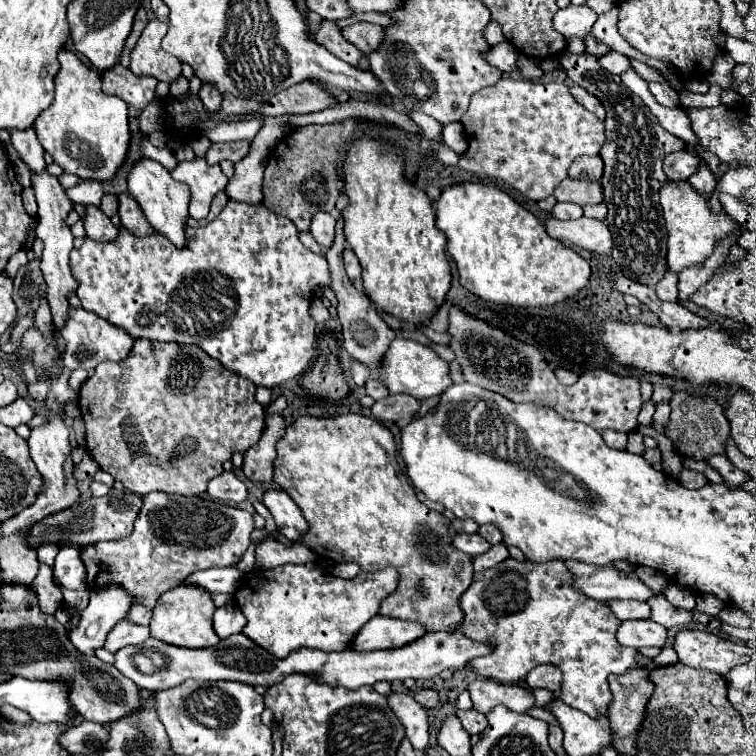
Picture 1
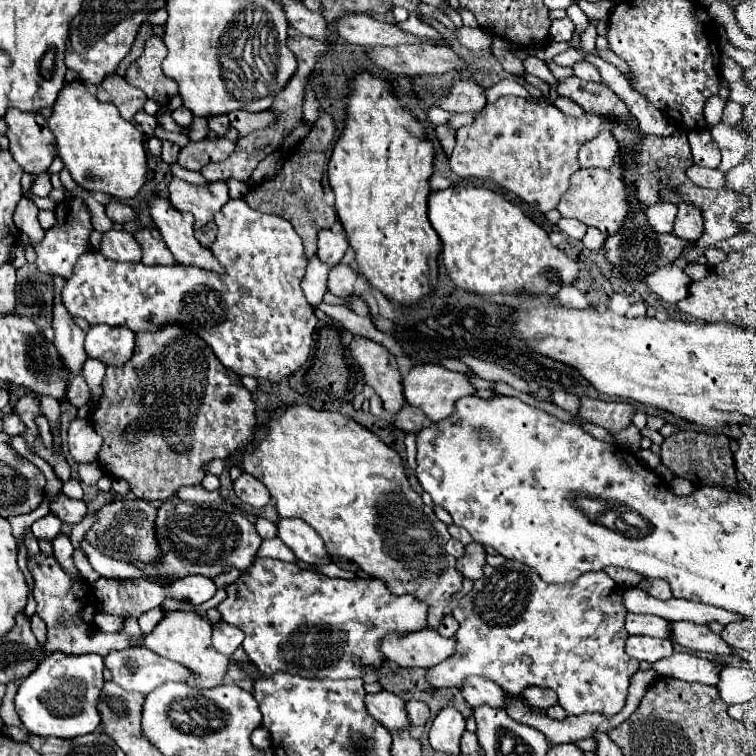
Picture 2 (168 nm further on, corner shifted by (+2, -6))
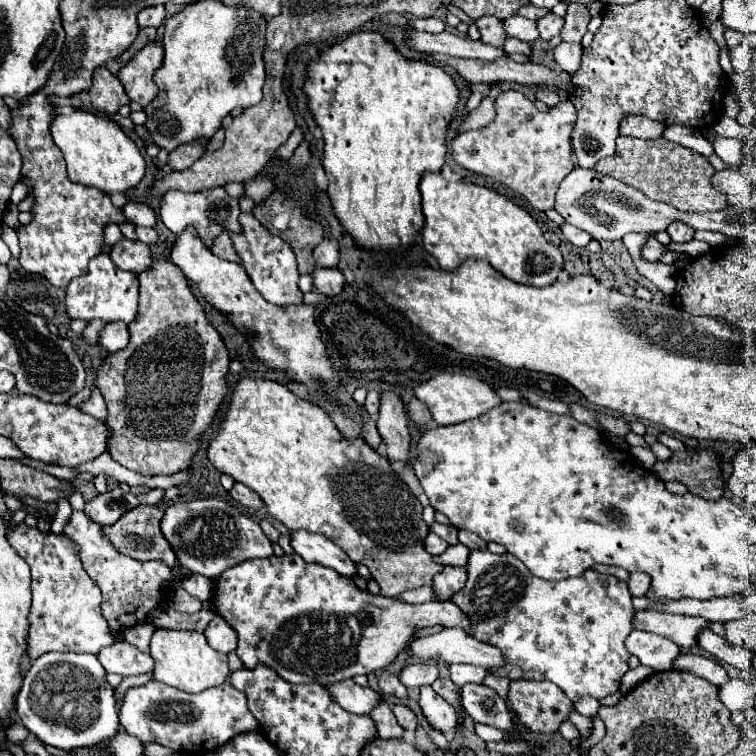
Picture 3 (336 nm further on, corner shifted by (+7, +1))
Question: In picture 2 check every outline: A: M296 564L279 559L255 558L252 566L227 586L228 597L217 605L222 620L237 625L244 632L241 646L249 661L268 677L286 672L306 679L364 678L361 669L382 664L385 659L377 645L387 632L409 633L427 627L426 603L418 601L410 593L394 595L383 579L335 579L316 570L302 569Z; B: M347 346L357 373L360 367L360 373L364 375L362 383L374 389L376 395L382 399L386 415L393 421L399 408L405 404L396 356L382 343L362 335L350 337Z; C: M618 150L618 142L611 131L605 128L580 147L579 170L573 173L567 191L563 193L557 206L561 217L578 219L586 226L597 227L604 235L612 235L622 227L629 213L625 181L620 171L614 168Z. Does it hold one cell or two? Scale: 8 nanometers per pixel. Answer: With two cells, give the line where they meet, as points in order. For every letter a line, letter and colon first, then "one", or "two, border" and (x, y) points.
A: one
B: one
C: two, border (614, 168), (591, 167), (579, 169)

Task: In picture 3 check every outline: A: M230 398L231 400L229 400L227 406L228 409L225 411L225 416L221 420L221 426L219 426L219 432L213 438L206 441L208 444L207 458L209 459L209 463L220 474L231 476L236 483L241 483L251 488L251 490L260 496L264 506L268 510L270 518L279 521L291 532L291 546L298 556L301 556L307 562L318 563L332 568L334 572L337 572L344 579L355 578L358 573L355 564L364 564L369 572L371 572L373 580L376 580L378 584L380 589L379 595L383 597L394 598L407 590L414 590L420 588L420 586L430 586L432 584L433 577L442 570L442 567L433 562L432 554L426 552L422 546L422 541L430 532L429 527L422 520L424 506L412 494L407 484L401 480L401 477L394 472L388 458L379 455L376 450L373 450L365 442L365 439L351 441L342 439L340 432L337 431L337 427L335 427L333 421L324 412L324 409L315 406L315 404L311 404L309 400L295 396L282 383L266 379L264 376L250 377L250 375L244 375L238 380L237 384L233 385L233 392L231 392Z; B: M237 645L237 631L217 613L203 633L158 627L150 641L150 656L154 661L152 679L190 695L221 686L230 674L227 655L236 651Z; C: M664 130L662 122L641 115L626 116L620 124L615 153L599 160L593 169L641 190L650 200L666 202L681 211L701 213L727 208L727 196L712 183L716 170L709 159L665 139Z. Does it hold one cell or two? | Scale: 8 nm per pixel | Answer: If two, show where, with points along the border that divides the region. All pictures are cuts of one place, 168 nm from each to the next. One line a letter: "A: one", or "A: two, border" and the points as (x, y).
A: two, border (291, 532), (297, 529), (305, 529), (311, 532), (323, 533), (334, 541), (355, 563)
B: two, border (202, 633), (210, 647), (226, 655)
C: two, border (620, 135), (632, 135), (643, 139), (662, 137)

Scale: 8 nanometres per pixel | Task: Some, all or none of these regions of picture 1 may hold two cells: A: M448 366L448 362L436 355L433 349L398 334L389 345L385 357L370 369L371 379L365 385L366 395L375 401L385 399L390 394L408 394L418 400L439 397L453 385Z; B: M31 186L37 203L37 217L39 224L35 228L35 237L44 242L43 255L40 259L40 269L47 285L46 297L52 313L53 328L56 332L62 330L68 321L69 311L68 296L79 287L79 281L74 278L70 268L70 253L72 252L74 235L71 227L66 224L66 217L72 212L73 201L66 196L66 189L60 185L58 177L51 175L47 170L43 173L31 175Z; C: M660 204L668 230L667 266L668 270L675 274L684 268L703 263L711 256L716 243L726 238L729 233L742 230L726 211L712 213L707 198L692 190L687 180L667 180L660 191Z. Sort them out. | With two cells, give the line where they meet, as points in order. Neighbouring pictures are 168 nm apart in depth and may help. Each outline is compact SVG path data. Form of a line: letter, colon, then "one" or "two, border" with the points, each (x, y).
A: two, border (371, 379), (375, 378), (391, 393)
B: one
C: one

